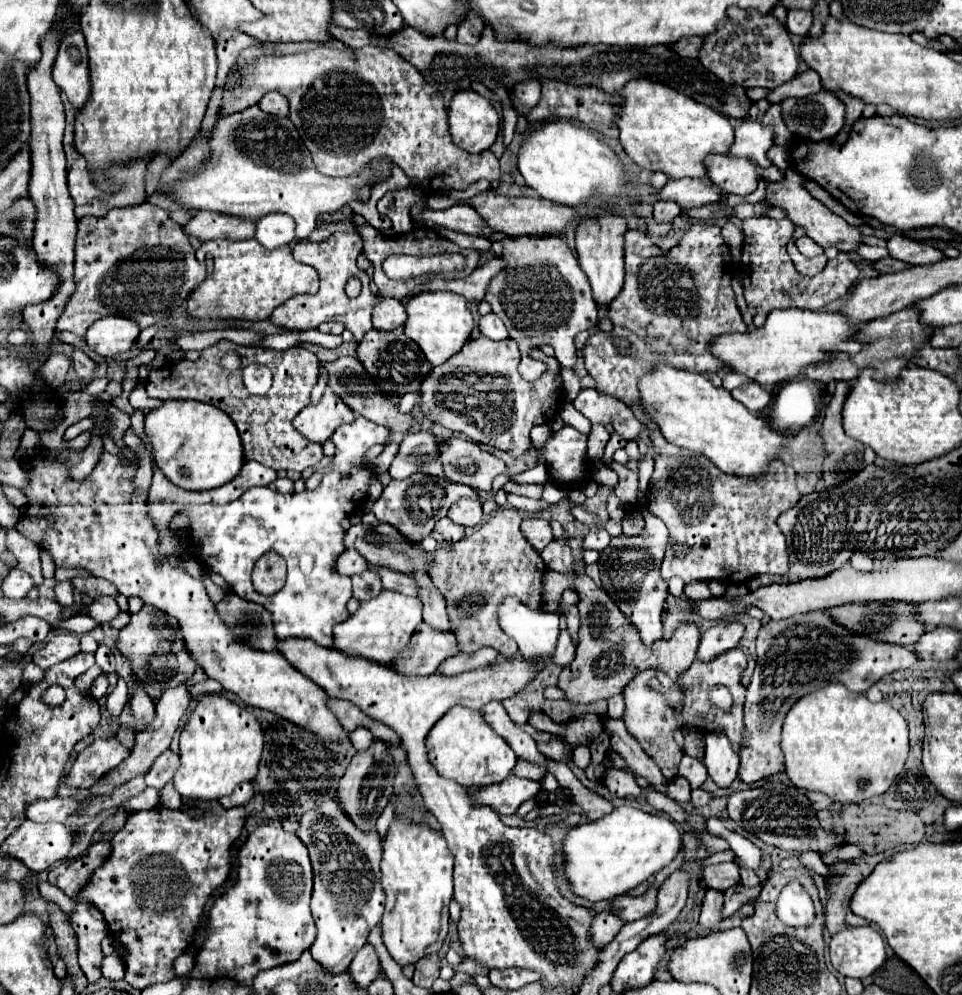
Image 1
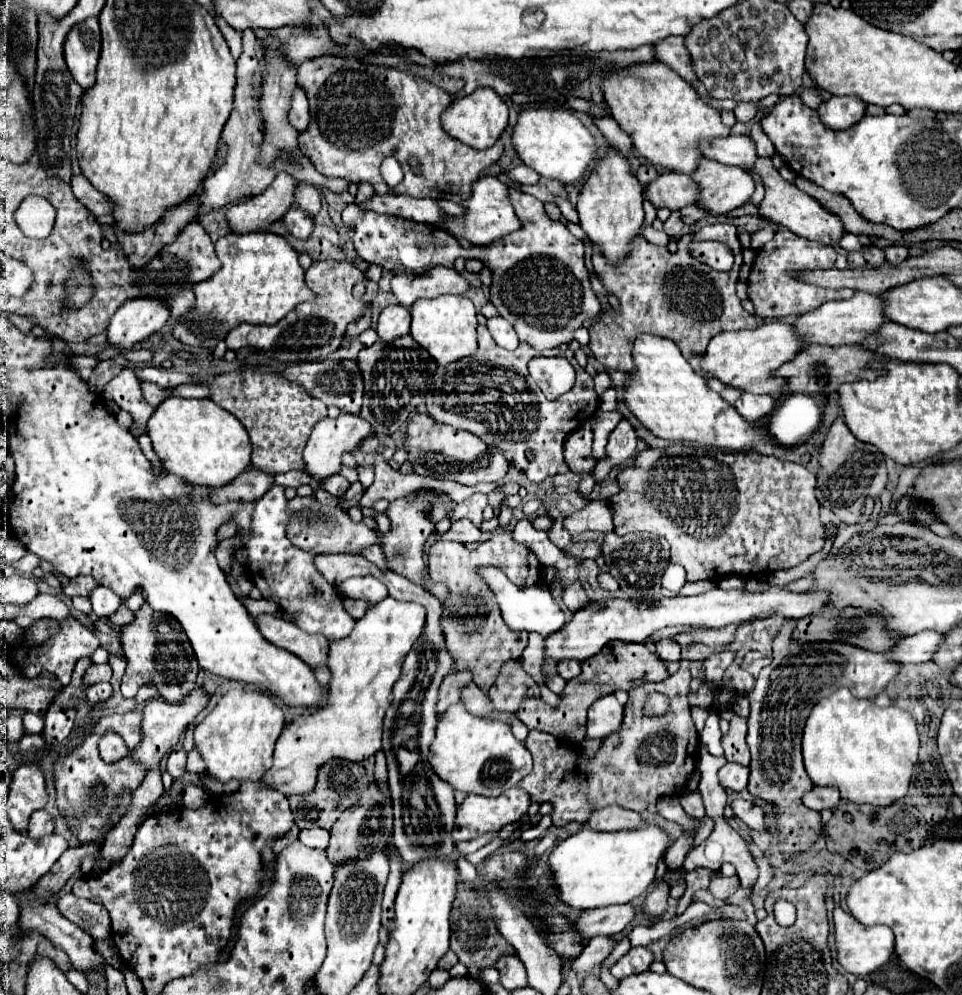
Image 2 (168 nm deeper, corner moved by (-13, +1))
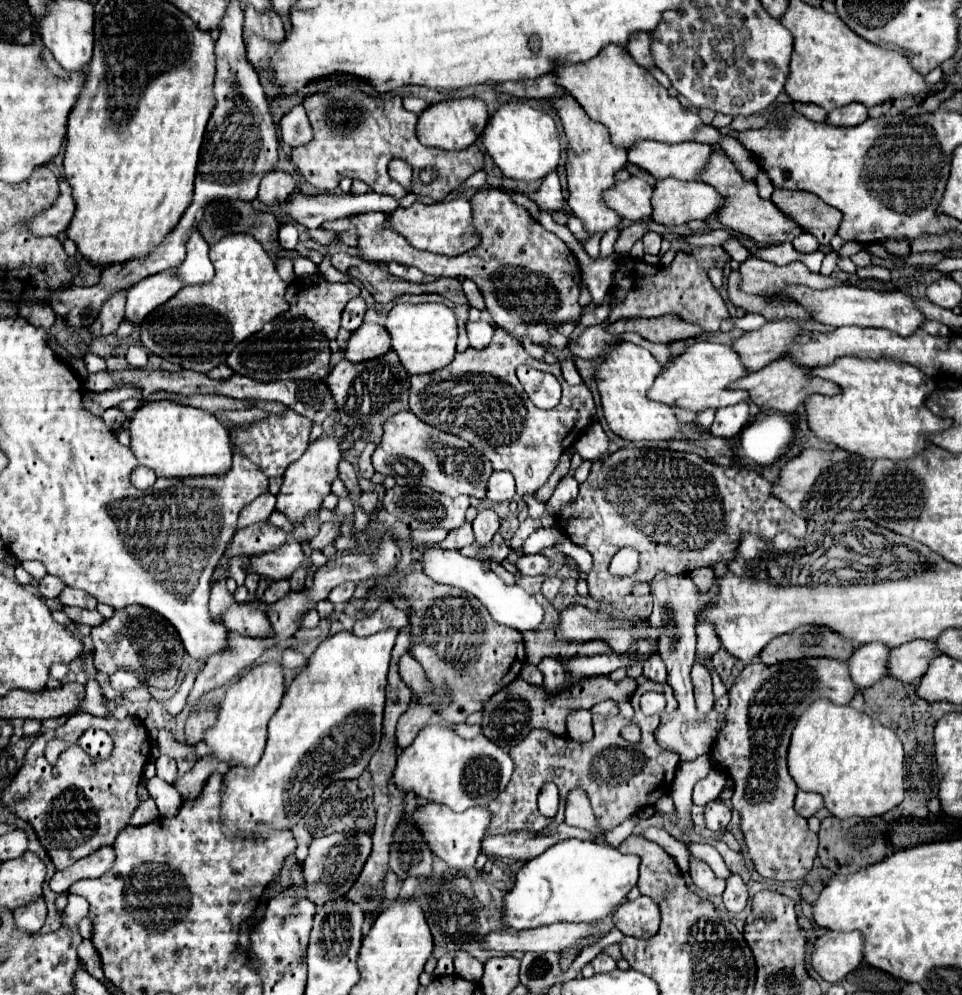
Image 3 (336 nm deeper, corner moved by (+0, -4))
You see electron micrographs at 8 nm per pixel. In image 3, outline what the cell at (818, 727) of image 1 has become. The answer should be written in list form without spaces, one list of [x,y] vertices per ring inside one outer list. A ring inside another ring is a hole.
[[[816,700],[800,718],[788,748],[790,776],[804,792],[818,792],[832,816],[872,818],[904,800],[904,748],[896,734],[852,706]]]

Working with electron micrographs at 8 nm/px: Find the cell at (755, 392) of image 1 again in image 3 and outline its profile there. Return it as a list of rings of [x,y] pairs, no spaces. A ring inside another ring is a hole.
[[[740,402],[740,404],[716,410],[716,418],[710,428],[710,434],[732,440],[742,432],[746,424],[748,424],[748,404]]]

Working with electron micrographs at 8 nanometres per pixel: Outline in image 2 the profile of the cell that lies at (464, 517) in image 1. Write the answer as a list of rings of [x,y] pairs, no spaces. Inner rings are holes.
[[[475,493],[473,497],[457,503],[453,507],[453,513],[451,513],[451,521],[457,521],[457,519],[463,519],[467,517],[471,523],[475,523],[477,527],[481,527],[483,523],[483,509],[487,507],[487,495],[483,493]]]

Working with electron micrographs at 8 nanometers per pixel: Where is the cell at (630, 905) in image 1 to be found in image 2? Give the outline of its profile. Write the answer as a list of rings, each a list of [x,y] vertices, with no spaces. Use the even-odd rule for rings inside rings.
[[[631,903],[609,905],[609,907],[585,911],[577,919],[575,927],[583,939],[591,939],[597,935],[617,935],[629,927],[629,923],[635,919],[635,915],[637,915],[637,911]]]

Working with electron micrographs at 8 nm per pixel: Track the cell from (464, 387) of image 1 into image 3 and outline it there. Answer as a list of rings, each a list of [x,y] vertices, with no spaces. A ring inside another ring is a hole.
[[[500,328],[494,332],[488,348],[468,348],[464,354],[456,354],[446,368],[412,376],[410,380],[410,410],[426,424],[438,426],[440,430],[444,426],[444,430],[468,440],[492,462],[494,470],[512,472],[516,494],[520,496],[534,494],[548,480],[560,454],[572,448],[596,418],[594,398],[586,384],[570,386],[562,378],[558,362],[544,364],[534,360],[516,338]],[[520,364],[554,366],[554,374],[562,384],[562,400],[556,408],[538,410],[532,406],[514,374]]]

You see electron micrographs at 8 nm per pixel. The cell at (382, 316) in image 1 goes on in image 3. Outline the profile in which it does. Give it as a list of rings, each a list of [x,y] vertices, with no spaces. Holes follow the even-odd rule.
[[[362,324],[352,332],[350,340],[344,346],[344,358],[348,362],[364,362],[374,360],[390,350],[390,336],[380,324]]]

